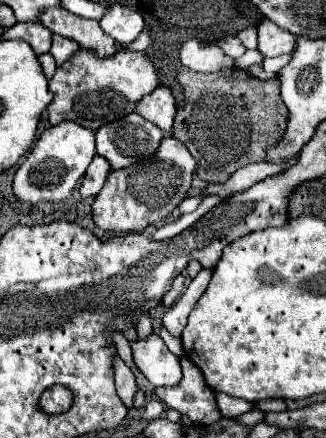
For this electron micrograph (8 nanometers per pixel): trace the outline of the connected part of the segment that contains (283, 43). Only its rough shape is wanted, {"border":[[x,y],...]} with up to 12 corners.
{"border":[[267,18],[257,26],[265,58],[291,54],[297,38]]}

